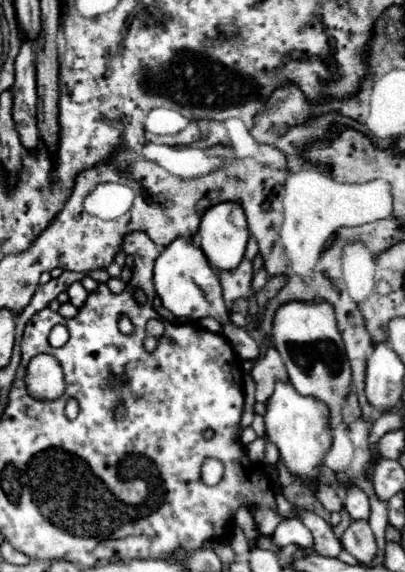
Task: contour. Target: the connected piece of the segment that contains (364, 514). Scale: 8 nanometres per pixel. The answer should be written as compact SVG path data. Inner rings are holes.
M350 486L350 488L348 488L346 510L348 510L348 514L350 514L352 520L368 520L368 518L370 518L368 496L366 496L358 486Z

